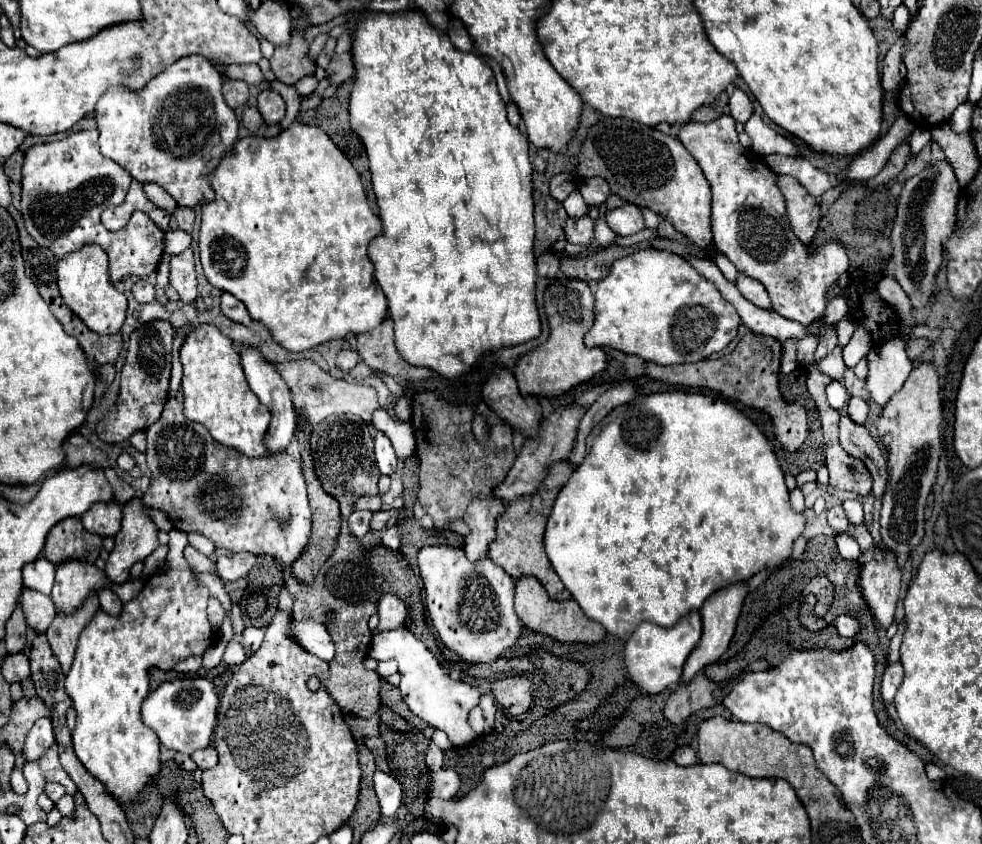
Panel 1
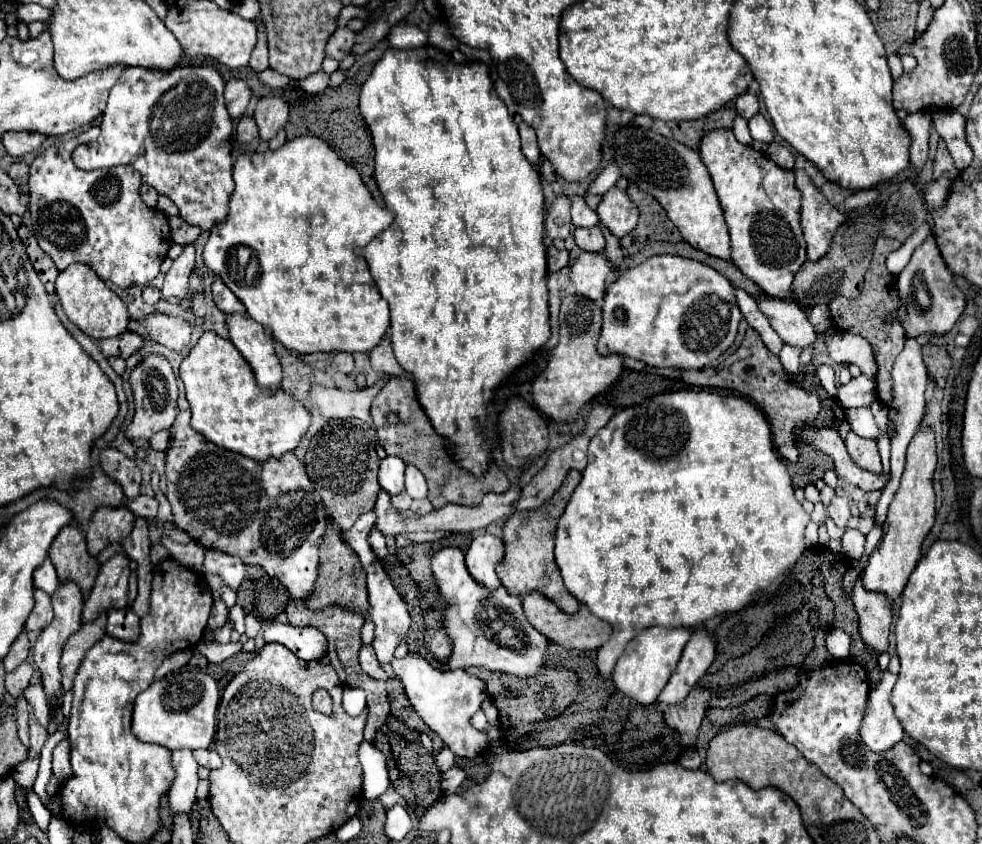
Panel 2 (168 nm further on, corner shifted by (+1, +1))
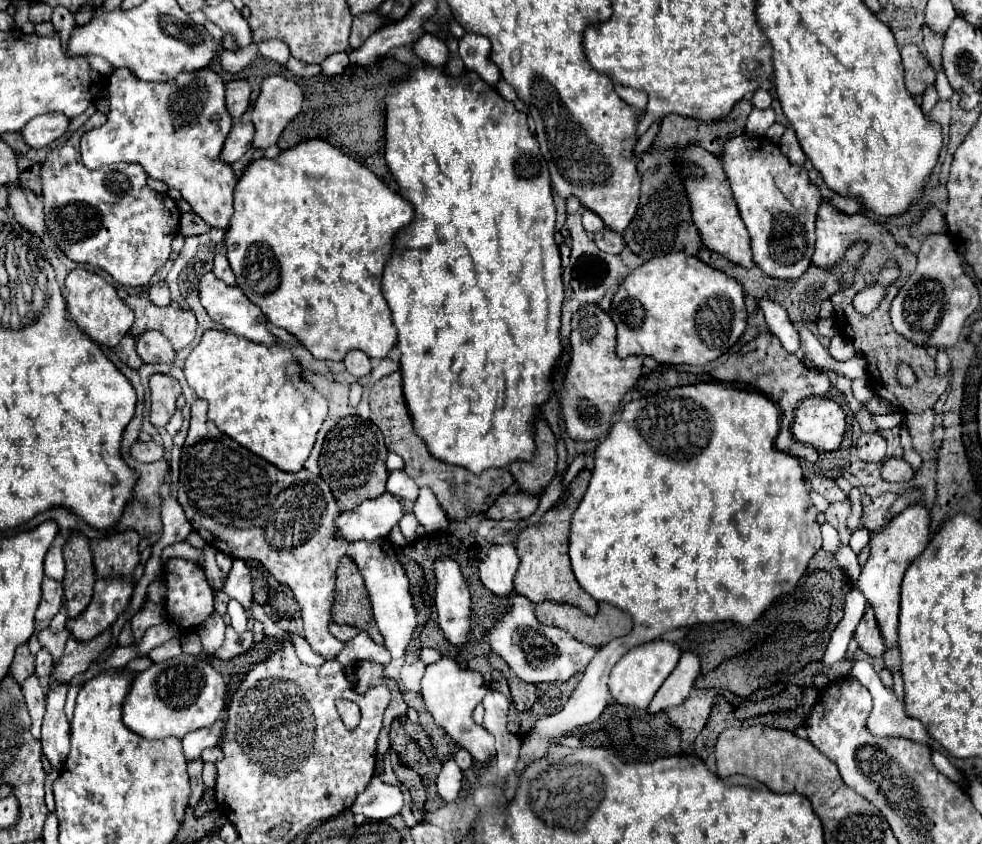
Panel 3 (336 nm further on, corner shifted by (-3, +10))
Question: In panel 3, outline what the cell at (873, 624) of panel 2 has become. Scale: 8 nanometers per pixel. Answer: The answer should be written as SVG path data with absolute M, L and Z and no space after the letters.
M867 605L865 615L861 619L861 623L855 629L855 637L859 641L859 647L871 655L871 657L881 657L885 653L885 641L883 641L883 633L879 629L879 623L875 619L875 611L871 605Z

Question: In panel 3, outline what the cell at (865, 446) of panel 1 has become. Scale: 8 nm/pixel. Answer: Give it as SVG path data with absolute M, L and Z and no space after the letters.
M861 433L857 441L859 459L867 463L881 463L885 459L885 439L879 433Z

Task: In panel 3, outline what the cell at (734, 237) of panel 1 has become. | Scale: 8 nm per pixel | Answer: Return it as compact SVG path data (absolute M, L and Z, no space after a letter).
M739 135L725 143L721 165L731 183L741 219L749 231L755 265L775 279L801 277L811 263L815 213L821 203L821 193L817 185L811 185L807 169L791 163L777 143L749 135Z

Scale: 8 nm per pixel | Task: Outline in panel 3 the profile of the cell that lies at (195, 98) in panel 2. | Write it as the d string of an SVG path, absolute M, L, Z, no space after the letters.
M115 69L109 77L111 111L103 127L81 137L81 159L87 169L111 163L139 163L149 177L177 189L205 223L225 229L233 215L235 173L221 159L233 117L225 107L225 81L211 69L181 71L173 81L153 83L133 77L129 69Z

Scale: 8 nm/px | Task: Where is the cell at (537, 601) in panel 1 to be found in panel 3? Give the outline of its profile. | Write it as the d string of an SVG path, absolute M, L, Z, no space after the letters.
M543 601L543 603L535 605L535 615L541 623L559 627L559 629L571 633L577 641L591 645L591 647L601 647L601 645L609 643L611 639L623 637L631 631L631 617L625 611L621 611L621 609L617 609L609 603L599 603L597 615L591 617L591 615L585 615L581 609L577 609L573 605L565 605L565 603L557 603L557 601Z

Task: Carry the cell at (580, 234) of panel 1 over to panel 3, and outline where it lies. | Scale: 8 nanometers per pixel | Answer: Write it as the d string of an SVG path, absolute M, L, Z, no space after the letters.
M603 227L601 231L597 231L595 237L593 237L593 241L595 241L595 245L597 245L601 251L605 251L605 253L617 255L617 253L621 253L621 251L625 249L623 237L621 237L619 233L613 233L613 231L607 229L607 227Z

